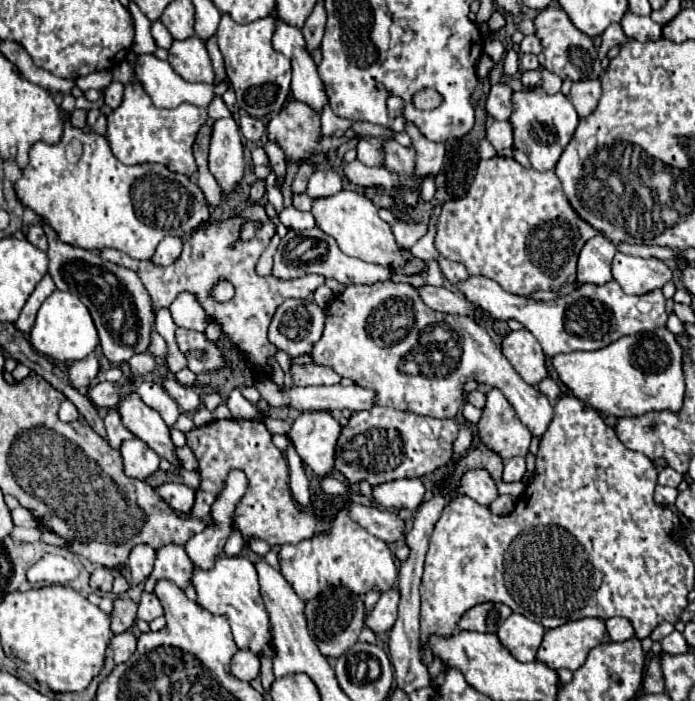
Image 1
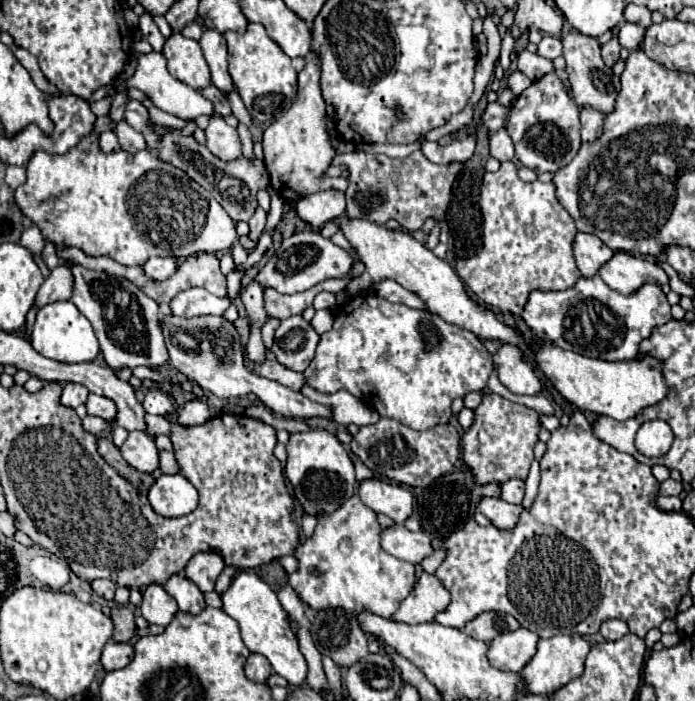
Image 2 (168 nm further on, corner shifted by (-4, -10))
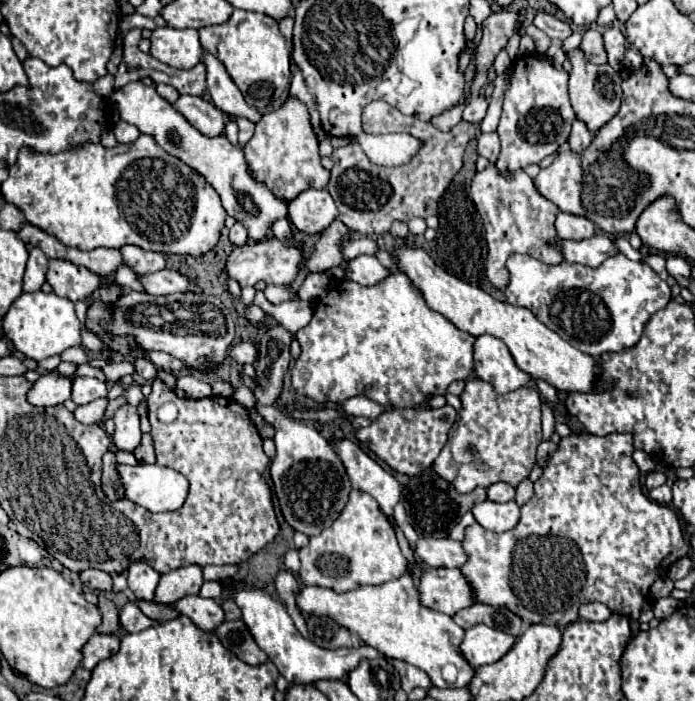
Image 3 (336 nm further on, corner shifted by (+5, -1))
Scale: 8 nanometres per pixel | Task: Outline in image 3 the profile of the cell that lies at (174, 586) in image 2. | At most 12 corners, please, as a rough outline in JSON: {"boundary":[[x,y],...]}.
{"boundary":[[185,596],[173,608],[205,632],[225,618],[217,600]]}

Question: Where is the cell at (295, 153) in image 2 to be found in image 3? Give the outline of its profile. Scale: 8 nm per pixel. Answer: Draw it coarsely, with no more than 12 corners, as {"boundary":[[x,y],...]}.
{"boundary":[[287,100],[243,146],[249,174],[291,202],[325,188],[309,112]]}

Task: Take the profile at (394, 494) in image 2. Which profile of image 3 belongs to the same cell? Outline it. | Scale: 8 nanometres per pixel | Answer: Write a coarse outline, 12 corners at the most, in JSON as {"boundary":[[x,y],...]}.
{"boundary":[[331,438],[351,486],[387,516],[401,498],[393,474],[357,442]]}

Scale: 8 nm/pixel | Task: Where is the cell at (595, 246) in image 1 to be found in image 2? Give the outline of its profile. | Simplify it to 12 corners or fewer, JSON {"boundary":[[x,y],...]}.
{"boundary":[[578,233],[574,257],[582,277],[594,277],[614,251]]}

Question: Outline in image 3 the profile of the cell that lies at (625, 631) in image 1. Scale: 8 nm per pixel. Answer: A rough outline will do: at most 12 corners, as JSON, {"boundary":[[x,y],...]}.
{"boundary":[[601,602],[579,606],[579,618],[603,622],[611,610]]}

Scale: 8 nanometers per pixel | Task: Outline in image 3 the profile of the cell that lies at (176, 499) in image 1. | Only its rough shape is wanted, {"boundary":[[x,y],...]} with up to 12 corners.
{"boundary":[[157,464],[115,466],[125,498],[151,510],[183,506],[187,478]]}

